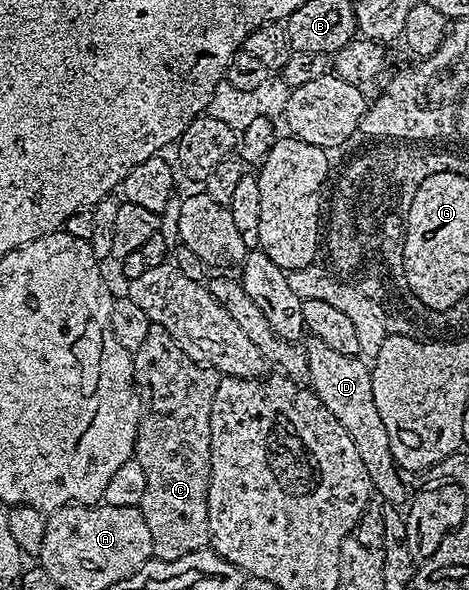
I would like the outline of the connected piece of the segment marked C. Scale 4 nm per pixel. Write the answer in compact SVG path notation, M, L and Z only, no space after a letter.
M151 324L149 334L145 336L145 342L141 349L133 352L131 360L133 369L135 393L139 397L139 424L135 434L135 454L133 458L141 465L145 473L145 497L139 502L139 512L145 517L145 525L149 525L149 537L153 537L152 556L161 561L177 561L177 557L185 557L188 553L197 553L201 548L208 546L211 542L211 530L209 529L209 513L207 512L207 494L209 493L209 481L211 480L211 406L215 396L215 385L217 373L212 367L204 367L201 363L194 363L188 355L183 352L181 345L161 329L161 325Z

